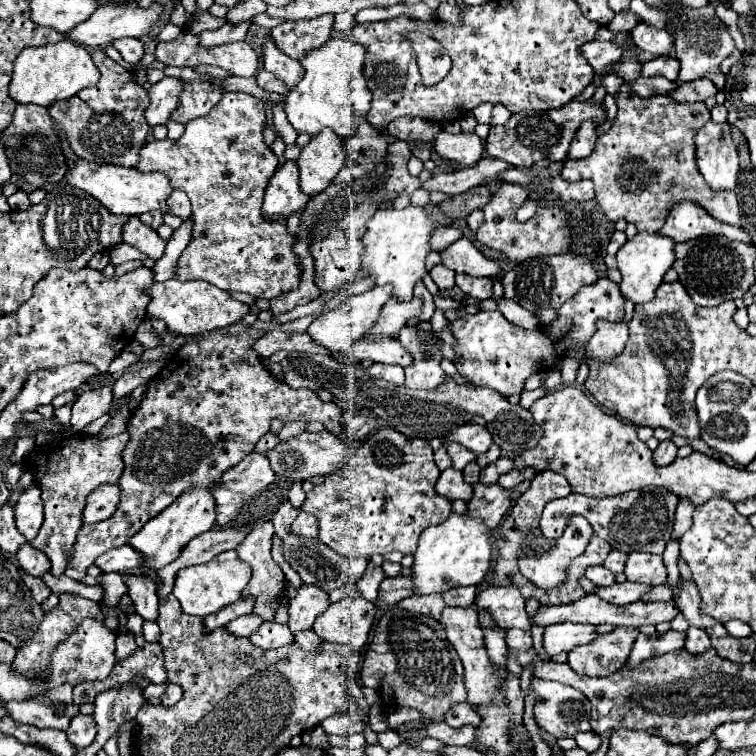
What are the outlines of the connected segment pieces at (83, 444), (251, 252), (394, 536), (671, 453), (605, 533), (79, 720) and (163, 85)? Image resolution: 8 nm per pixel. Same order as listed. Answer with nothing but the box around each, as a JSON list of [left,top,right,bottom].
[[30,432,130,576],[138,92,302,300],[300,430,452,582],[654,440,678,466],[540,488,678,554],[66,714,96,750],[144,76,184,126]]

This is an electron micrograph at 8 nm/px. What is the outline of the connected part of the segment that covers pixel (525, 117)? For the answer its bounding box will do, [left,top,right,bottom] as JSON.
[486,100,604,170]

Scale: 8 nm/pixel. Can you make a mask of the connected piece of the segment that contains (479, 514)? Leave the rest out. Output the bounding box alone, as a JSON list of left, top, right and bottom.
[468,484,512,528]

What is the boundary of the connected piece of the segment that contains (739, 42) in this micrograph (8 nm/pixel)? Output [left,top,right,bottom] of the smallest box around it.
[716,2,744,50]

